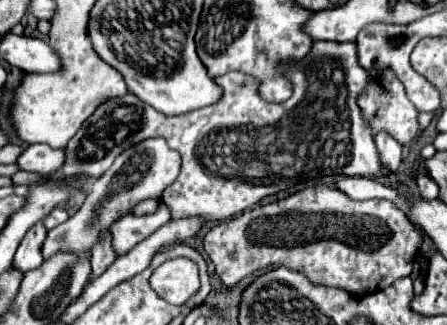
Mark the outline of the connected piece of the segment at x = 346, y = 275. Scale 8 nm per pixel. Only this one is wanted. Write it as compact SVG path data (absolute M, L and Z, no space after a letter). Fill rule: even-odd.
M315 184L283 200L245 210L243 214L213 226L205 234L203 244L205 252L215 264L215 272L225 282L225 286L235 286L243 276L259 268L285 266L291 270L305 272L309 278L313 278L313 282L343 288L353 296L365 296L375 290L387 288L397 278L411 274L415 256L423 244L423 232L413 226L407 216L389 200L373 198L359 202L351 200L345 192L335 186Z

